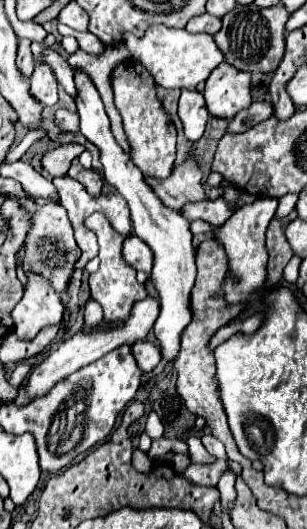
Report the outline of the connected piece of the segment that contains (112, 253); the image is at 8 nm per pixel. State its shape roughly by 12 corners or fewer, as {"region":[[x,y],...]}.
{"region":[[105,213],[85,225],[97,233],[101,265],[89,275],[103,323],[127,319],[145,297],[123,241]]}

